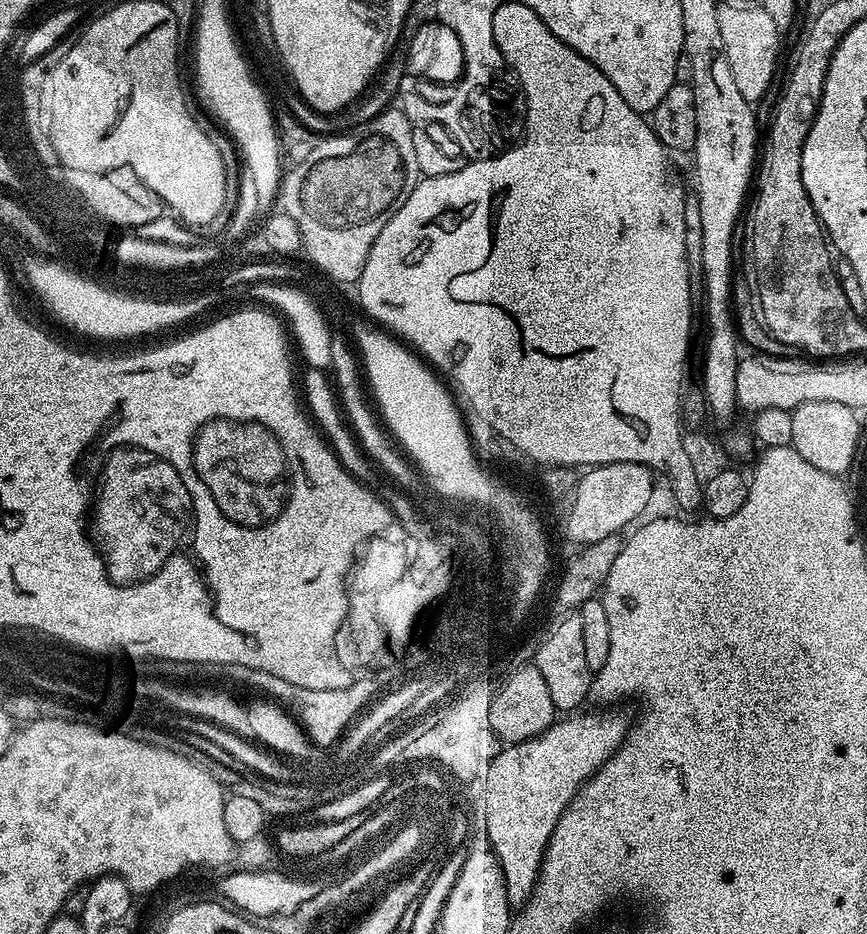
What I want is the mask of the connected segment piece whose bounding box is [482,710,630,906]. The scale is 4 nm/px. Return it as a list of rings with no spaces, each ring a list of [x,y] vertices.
[[[596,710],[600,712],[577,711],[565,715],[551,724],[546,731],[529,740],[501,747],[500,752],[487,764],[482,772],[482,793],[484,796],[482,826],[492,853],[502,866],[506,882],[509,905],[523,906],[532,894],[536,878],[540,874],[540,864],[544,861],[544,851],[554,826],[562,818],[570,802],[578,794],[585,782],[614,755],[628,734],[630,720],[616,710]]]

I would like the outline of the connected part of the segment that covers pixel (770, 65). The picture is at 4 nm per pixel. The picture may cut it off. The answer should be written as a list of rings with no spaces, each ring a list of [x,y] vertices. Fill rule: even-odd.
[[[720,4],[718,27],[722,33],[722,43],[726,45],[726,62],[734,73],[734,83],[742,93],[742,98],[757,102],[768,92],[772,75],[776,72],[776,55],[780,52],[782,35],[763,6],[752,4]]]

